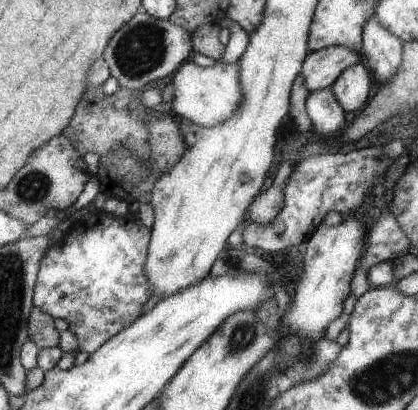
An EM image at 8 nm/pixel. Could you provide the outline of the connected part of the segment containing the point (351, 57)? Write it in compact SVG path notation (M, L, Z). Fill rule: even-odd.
M332 46L313 51L305 58L300 76L305 79L308 92L330 87L343 74L359 62L364 62L362 54L344 46Z

